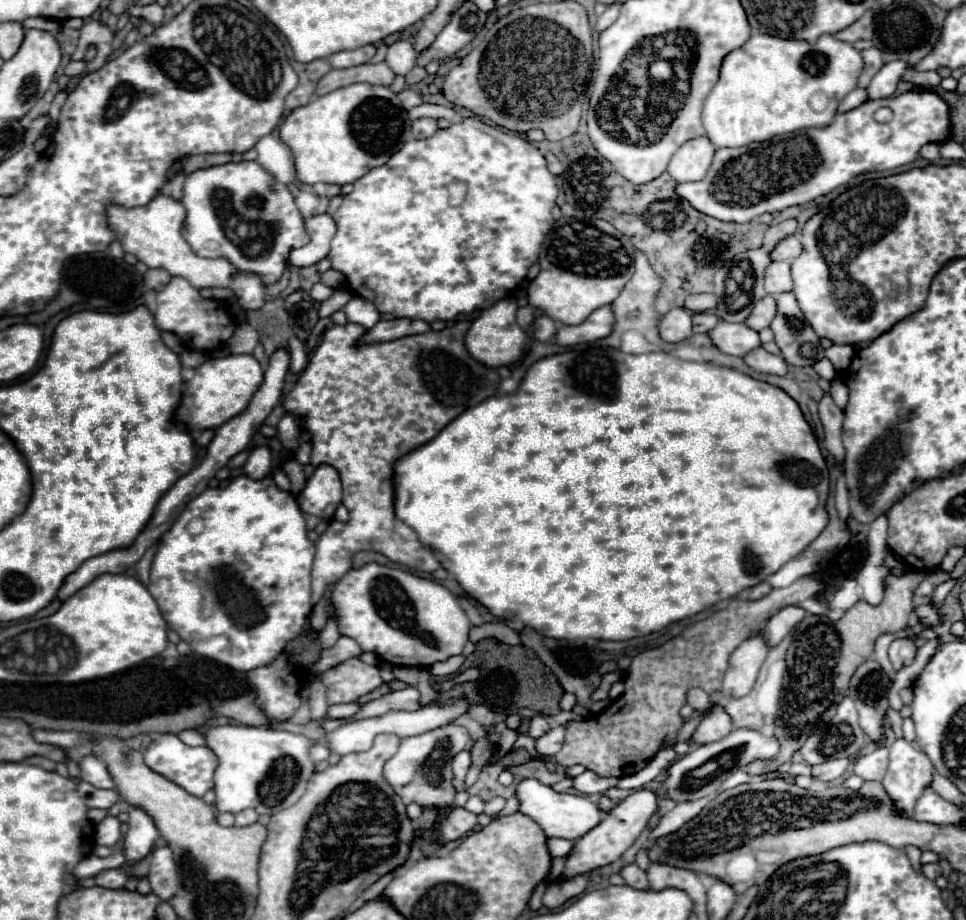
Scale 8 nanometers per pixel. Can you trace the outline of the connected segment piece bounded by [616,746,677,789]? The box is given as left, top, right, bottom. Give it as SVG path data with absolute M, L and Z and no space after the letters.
M674 746L661 748L644 769L636 774L623 776L619 779L616 787L620 789L635 789L644 786L654 780L667 764L675 759L676 755Z

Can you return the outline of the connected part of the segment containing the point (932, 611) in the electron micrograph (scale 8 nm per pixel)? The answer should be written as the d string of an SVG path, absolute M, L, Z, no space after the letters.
M930 602L920 604L920 606L916 608L916 614L918 614L918 618L922 620L922 624L924 624L924 626L930 626L930 628L934 628L938 622L942 622L942 616L936 612L936 608L934 608Z

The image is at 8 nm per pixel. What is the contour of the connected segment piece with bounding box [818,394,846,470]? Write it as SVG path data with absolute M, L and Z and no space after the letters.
M826 394L818 404L818 414L820 414L820 422L824 426L824 434L826 434L824 446L836 458L836 466L840 470L844 470L844 456L846 456L846 450L842 446L844 412L832 402L830 394Z

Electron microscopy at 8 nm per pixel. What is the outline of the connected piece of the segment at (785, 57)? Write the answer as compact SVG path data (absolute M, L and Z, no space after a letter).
M754 34L746 46L726 56L720 80L704 102L706 136L716 148L724 148L764 142L802 128L824 128L834 120L840 100L856 88L860 72L860 52L830 34L820 36L816 44Z

